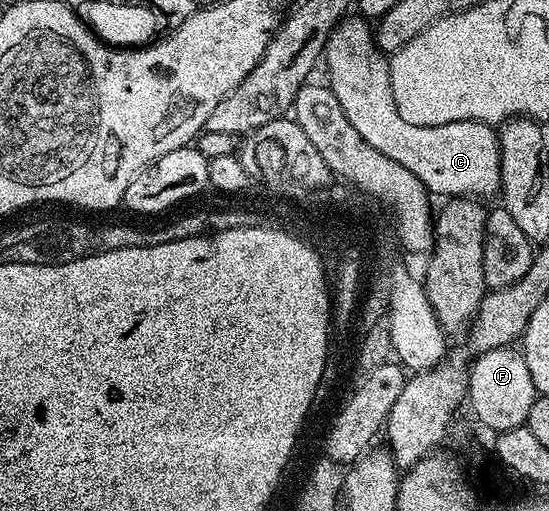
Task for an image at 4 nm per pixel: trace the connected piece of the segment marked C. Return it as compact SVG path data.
M361 16L351 17L344 17L330 32L323 60L329 72L327 84L357 133L399 166L407 166L434 197L496 197L501 190L497 132L478 120L447 122L442 128L420 128L403 122L391 90L389 60L377 47L370 23Z

